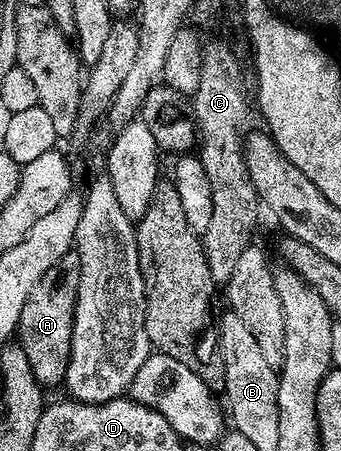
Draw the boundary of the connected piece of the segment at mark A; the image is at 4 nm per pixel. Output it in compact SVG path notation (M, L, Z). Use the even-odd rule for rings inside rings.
M71 250L43 277L39 285L31 289L31 297L27 297L27 305L23 305L23 313L19 317L16 338L23 353L27 353L27 361L31 365L31 373L35 373L35 381L42 388L60 388L65 381L67 365L71 361L71 329L75 317L75 301L79 289L79 273L81 262L76 250Z

